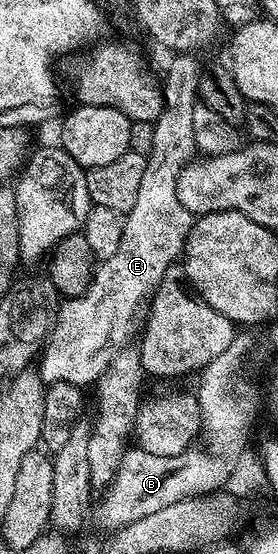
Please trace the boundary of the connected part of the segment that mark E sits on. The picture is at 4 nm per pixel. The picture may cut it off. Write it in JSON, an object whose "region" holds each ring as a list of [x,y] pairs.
{"region":[[[180,52],[168,66],[168,75],[163,75],[164,109],[160,111],[158,120],[153,125],[153,147],[147,156],[146,172],[142,172],[142,184],[138,187],[138,196],[134,199],[134,208],[124,219],[122,244],[118,244],[118,252],[110,256],[110,260],[100,262],[95,267],[92,283],[88,291],[80,298],[69,298],[59,303],[56,321],[52,324],[52,333],[44,343],[38,358],[38,373],[46,384],[53,382],[69,382],[81,388],[88,388],[100,377],[101,367],[105,365],[105,355],[100,355],[107,346],[120,348],[132,334],[132,321],[136,313],[145,305],[146,299],[155,291],[156,285],[164,278],[167,270],[173,269],[172,261],[179,259],[184,253],[184,242],[192,231],[194,215],[178,200],[176,180],[181,170],[193,161],[197,153],[194,144],[194,108],[198,101],[200,89],[201,63],[192,59],[188,52]]]}

